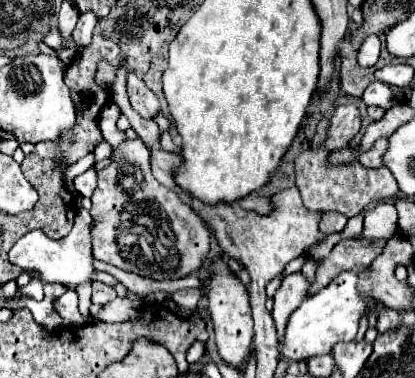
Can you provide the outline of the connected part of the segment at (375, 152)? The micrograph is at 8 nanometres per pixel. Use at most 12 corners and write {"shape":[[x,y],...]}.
{"shape":[[387,139],[361,153],[359,163],[367,169],[381,167]]}

